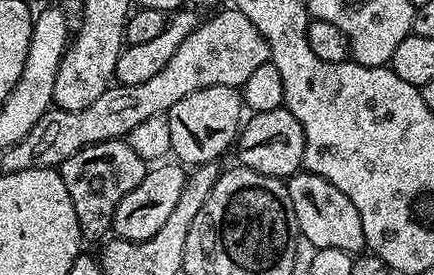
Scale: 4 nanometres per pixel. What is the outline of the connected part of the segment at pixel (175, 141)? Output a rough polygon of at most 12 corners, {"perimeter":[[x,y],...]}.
{"perimeter":[[205,87],[165,114],[176,162],[218,162],[245,117],[236,87]]}

